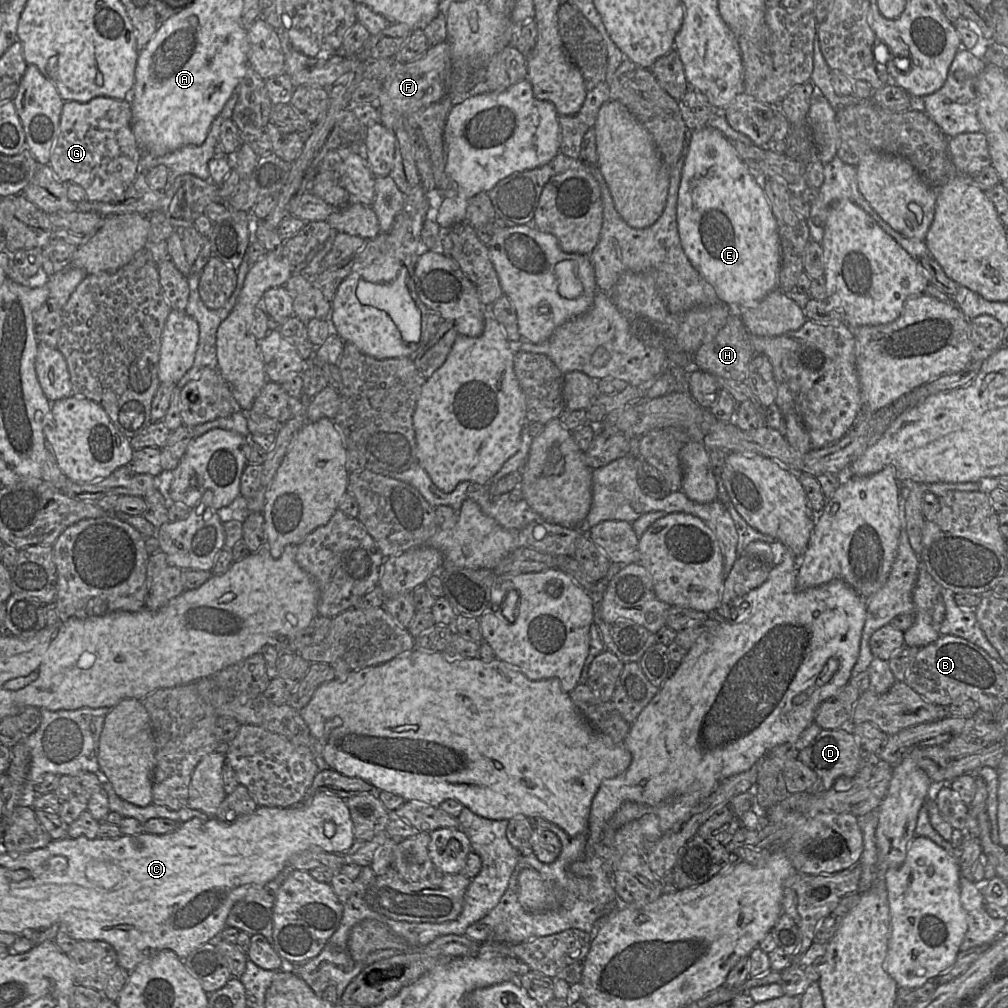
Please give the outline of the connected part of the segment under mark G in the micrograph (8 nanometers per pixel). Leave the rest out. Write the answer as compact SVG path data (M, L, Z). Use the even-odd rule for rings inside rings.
M99 96L86 103L64 101L59 134L51 152L48 165L63 183L80 185L90 202L112 202L120 199L137 175L141 151L137 147L132 132L131 103L127 99L113 99Z

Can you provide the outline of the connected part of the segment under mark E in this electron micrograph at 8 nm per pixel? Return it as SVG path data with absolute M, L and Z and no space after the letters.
M705 126L692 131L680 181L677 224L683 250L701 276L714 288L720 302L733 310L757 303L778 289L781 262L777 221L764 191L747 167L746 161L721 131Z

